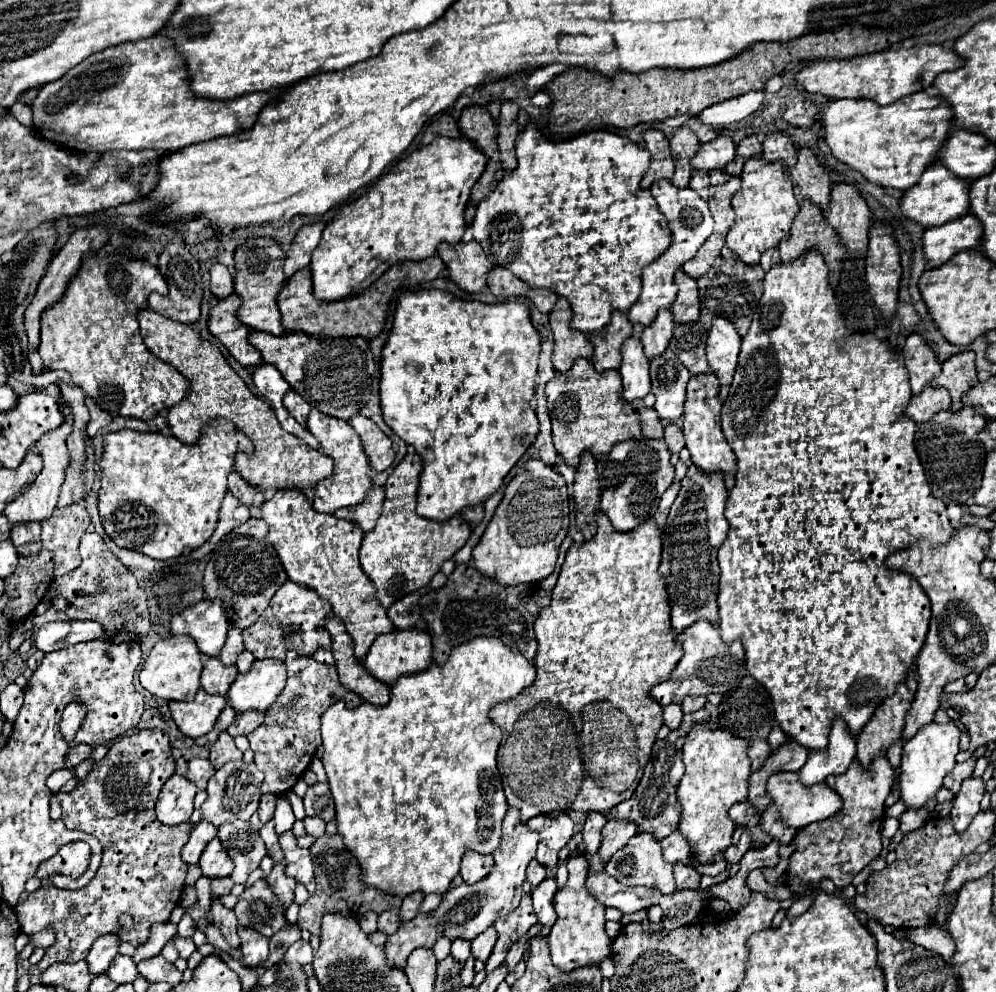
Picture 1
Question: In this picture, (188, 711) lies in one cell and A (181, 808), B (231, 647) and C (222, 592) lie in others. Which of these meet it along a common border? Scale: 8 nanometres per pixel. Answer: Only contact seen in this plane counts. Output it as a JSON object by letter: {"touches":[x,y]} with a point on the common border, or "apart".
{"A":"apart","B":"apart","C":"apart"}

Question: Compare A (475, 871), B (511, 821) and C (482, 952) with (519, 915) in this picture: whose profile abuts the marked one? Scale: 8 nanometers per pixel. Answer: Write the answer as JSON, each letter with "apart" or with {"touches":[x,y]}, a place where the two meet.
{"A":"apart","B":{"touches":[516,905]},"C":{"touches":[494,944]}}

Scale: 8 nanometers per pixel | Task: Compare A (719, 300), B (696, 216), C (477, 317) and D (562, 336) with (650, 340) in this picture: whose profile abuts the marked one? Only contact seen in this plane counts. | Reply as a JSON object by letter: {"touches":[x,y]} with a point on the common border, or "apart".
{"A":"apart","B":{"touches":[657,315]},"C":"apart","D":"apart"}

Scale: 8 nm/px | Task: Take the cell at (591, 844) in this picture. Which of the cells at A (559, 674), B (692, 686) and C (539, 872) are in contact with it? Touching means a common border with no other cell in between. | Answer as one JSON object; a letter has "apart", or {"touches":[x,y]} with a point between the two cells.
{"A":{"touches":[595,811]},"B":"apart","C":"apart"}

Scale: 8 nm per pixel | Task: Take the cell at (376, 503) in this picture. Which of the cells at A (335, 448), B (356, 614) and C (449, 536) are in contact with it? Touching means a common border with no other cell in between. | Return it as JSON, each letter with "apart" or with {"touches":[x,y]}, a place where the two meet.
{"A":{"touches":[365,500]},"B":{"touches":[356,525]},"C":{"touches":[381,511]}}

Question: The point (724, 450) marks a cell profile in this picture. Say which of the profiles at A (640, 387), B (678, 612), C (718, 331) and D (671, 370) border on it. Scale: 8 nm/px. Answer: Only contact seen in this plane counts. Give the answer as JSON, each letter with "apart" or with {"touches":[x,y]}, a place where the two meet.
{"A":"apart","B":{"touches":[707,471]},"C":{"touches":[719,385]},"D":{"touches":[685,399]}}

